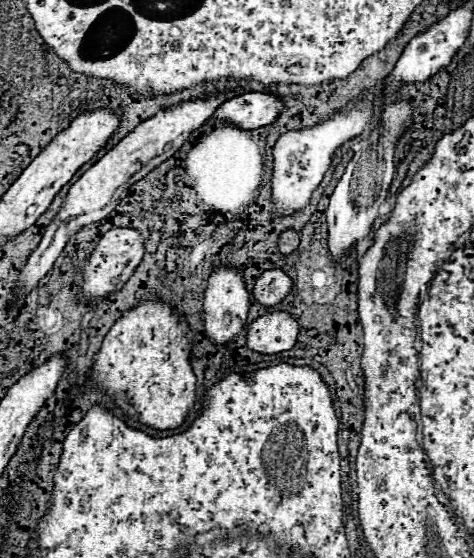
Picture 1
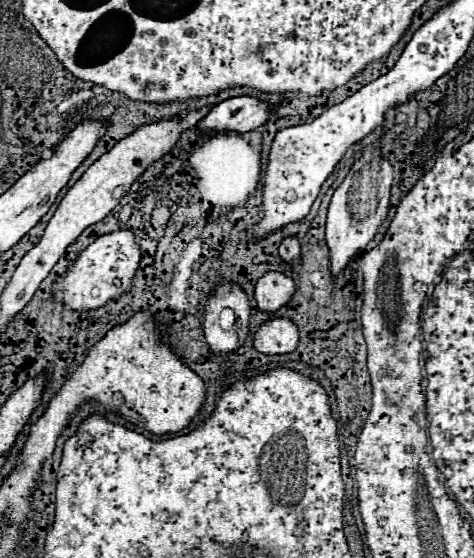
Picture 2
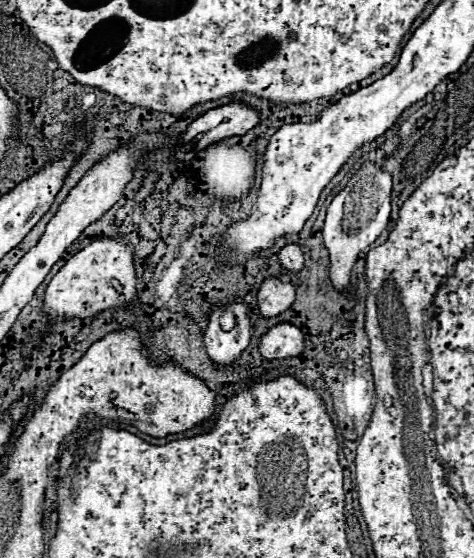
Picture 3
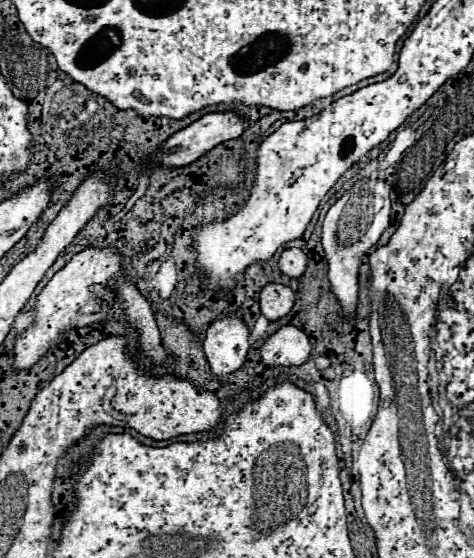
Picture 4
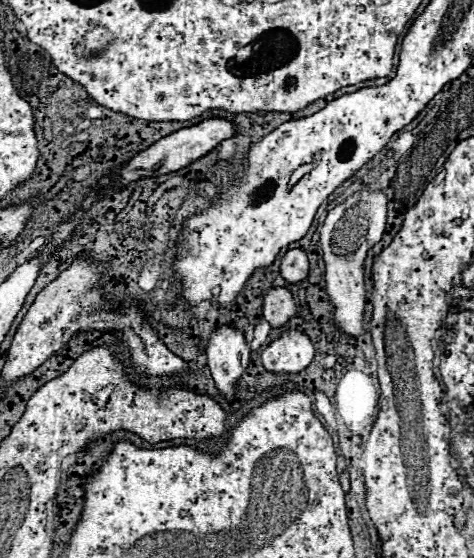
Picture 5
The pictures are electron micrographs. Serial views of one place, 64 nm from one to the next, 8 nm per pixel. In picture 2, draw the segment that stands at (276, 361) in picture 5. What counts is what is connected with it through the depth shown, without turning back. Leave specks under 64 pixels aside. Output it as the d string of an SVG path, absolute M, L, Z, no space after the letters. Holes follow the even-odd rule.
M276 318L264 322L254 334L254 348L260 354L290 354L298 346L298 328L288 318Z

